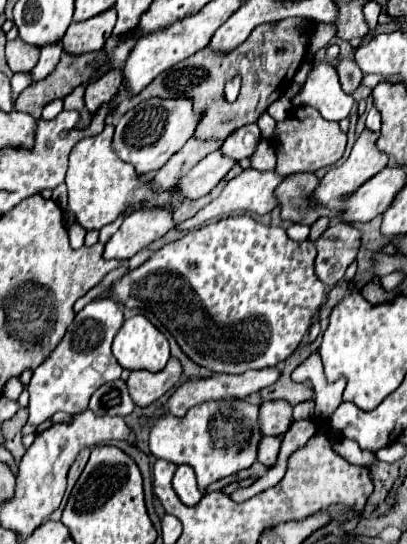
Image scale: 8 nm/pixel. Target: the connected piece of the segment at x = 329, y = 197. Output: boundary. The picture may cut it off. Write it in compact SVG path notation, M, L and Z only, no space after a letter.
M363 130L345 164L339 168L331 168L323 176L319 188L315 190L315 200L327 206L333 200L353 194L361 184L381 172L387 166L389 158L377 150L377 140L377 132Z

